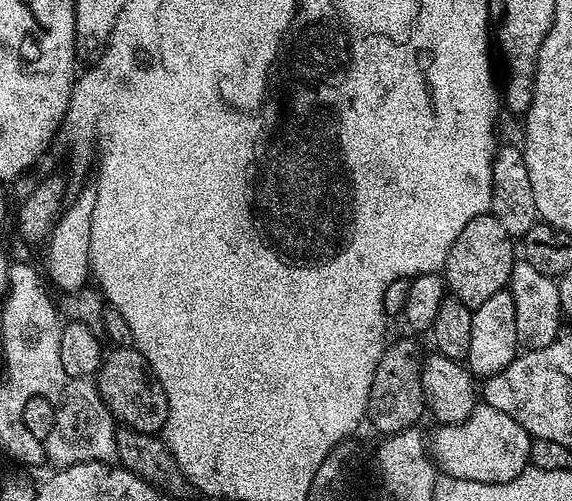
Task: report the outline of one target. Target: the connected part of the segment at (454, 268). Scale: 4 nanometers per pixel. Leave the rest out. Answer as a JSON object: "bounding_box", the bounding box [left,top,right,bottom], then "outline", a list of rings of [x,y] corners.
{"bounding_box":[442,215,518,309],"outline":[[[491,215],[475,217],[462,227],[458,239],[454,239],[454,247],[450,247],[450,255],[446,259],[442,276],[447,292],[466,305],[468,309],[477,309],[498,291],[506,288],[512,264],[518,260],[518,253],[512,250],[514,238]]]}

